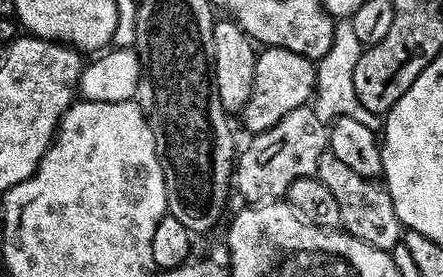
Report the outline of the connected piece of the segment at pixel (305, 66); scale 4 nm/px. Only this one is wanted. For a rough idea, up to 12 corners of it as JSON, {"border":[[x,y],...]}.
{"border":[[285,49],[255,58],[241,110],[264,133],[315,91],[315,65]]}

